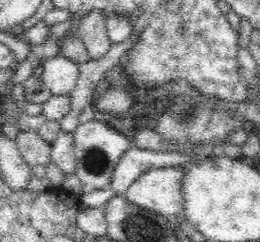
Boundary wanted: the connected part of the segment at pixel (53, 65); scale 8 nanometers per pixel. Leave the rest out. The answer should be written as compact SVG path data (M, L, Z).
M57 56L46 60L41 77L52 96L69 95L78 80L78 65L71 59Z

